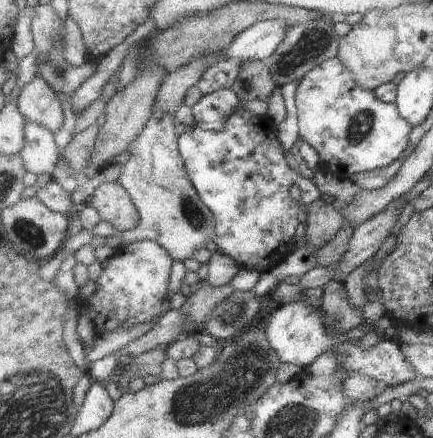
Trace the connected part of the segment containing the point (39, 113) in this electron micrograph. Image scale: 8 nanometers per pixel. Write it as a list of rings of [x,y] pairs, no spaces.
[[[42,76],[24,86],[18,102],[26,120],[49,128],[53,134],[65,126],[63,104],[61,104],[57,92]]]

